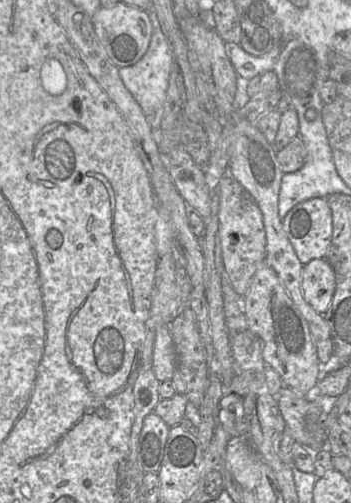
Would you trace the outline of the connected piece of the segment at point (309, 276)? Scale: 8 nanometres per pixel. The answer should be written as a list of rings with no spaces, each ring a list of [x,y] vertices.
[[[326,258],[313,259],[303,265],[301,288],[304,298],[322,316],[332,302],[335,286],[335,273]]]

